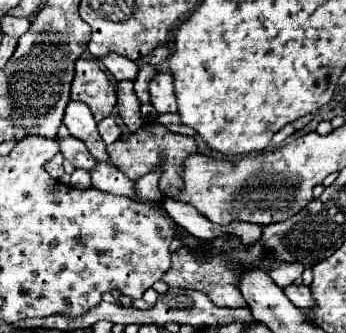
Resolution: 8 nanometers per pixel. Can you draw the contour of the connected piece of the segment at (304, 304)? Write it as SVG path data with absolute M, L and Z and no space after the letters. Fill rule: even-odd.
M289 284L289 286L285 288L285 294L287 294L287 298L289 298L297 308L301 308L301 310L313 306L311 290L309 290L309 286L305 286L305 284L301 284L301 286L299 286L299 284Z

